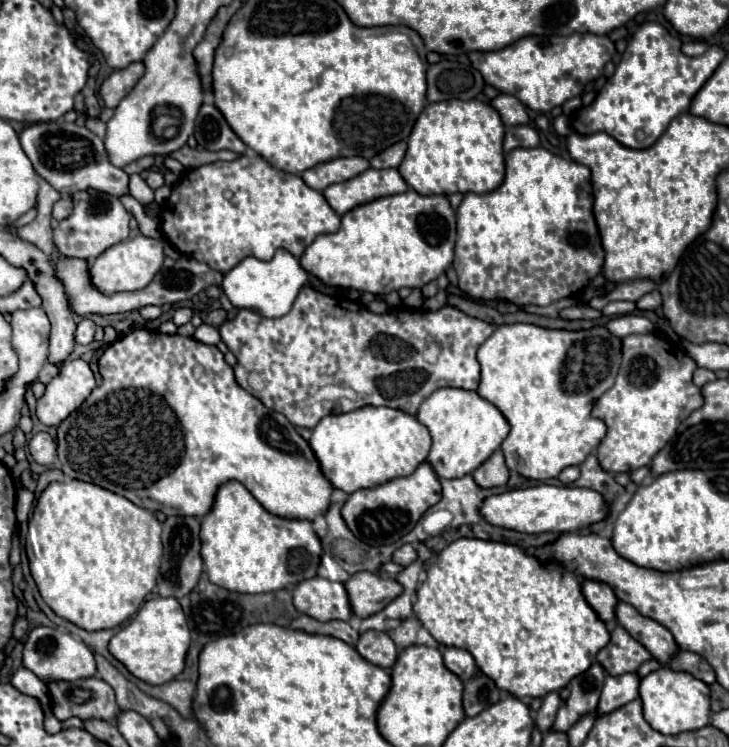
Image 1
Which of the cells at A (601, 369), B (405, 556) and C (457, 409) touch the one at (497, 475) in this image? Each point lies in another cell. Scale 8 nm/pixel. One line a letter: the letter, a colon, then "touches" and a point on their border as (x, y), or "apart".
A: touches (505, 459)
B: apart
C: touches (485, 460)

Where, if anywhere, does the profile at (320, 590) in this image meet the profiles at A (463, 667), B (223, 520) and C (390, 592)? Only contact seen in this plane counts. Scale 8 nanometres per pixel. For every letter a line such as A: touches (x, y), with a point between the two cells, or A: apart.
A: apart
B: touches (303, 580)
C: touches (348, 600)

